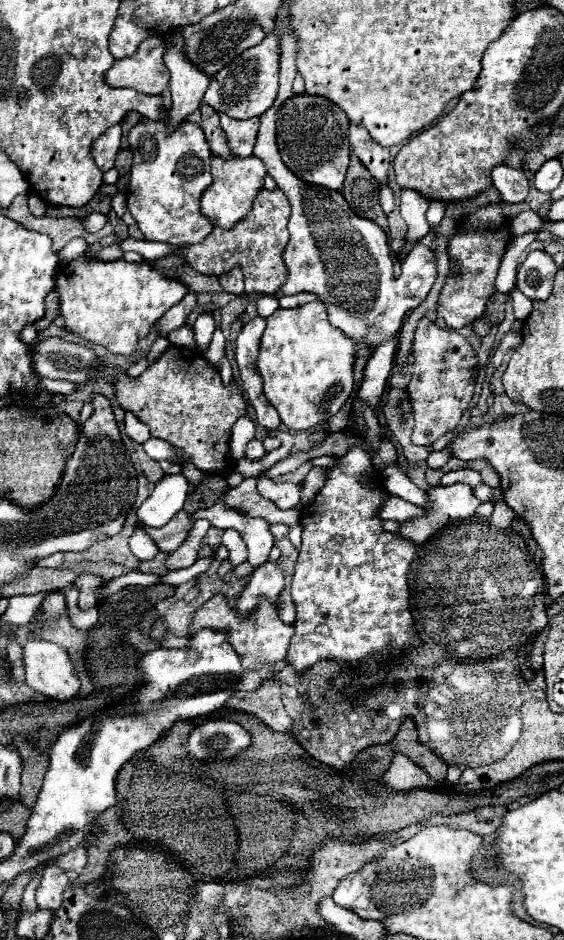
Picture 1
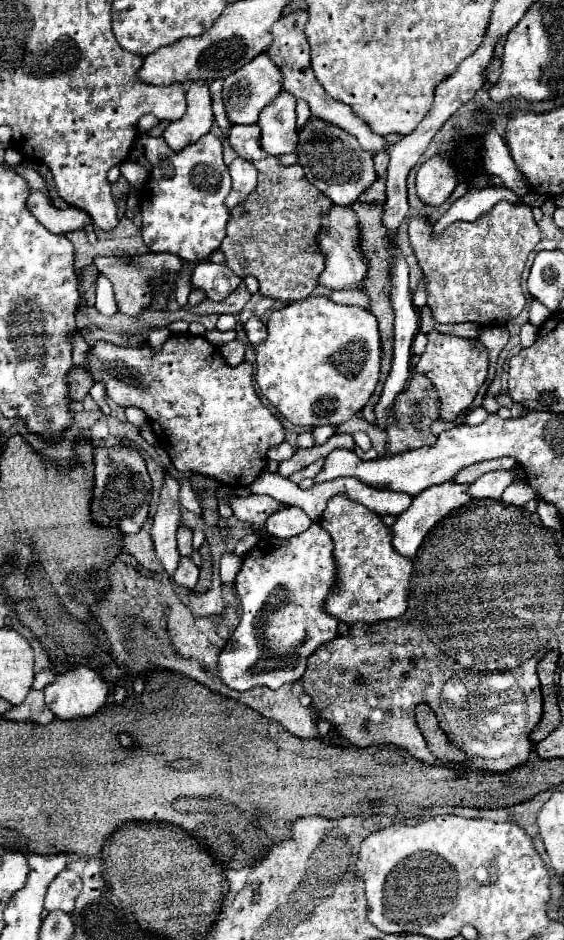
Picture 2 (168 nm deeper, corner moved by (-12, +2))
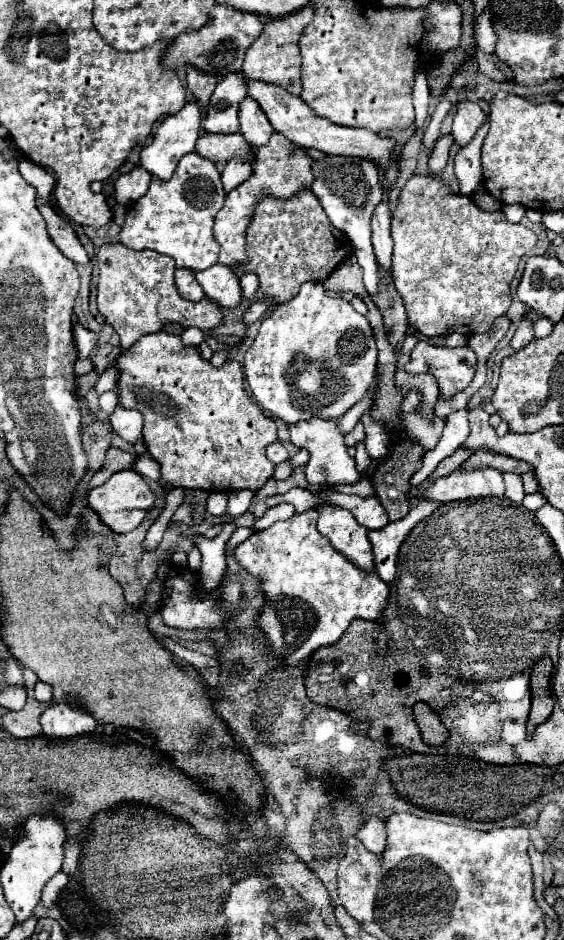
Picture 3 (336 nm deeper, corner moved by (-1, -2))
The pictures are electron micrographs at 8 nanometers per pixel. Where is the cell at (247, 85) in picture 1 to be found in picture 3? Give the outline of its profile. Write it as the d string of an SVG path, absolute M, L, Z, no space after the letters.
M229 73L223 77L209 101L203 129L207 133L237 133L239 121L237 121L237 105L247 97L243 73Z

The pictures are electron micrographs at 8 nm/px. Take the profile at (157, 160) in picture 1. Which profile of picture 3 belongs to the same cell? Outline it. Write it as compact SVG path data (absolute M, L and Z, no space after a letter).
M189 153L181 159L169 181L151 179L149 191L127 211L115 241L129 249L153 249L169 255L179 269L209 269L217 263L219 255L219 245L213 237L213 221L223 201L225 191L215 165L209 159L197 157L197 153Z

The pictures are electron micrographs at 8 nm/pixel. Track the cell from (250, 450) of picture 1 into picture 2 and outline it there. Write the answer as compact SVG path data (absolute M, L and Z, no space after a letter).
M280 443L280 445L276 445L276 447L270 447L268 449L268 459L272 459L272 461L284 461L284 459L288 459L288 457L292 457L292 453L294 453L294 449L288 445L288 443Z

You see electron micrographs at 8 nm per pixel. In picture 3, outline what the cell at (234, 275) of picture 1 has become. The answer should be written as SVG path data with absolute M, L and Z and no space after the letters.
M243 273L241 275L241 287L243 287L243 295L247 299L253 299L255 291L259 289L259 279L255 273Z

